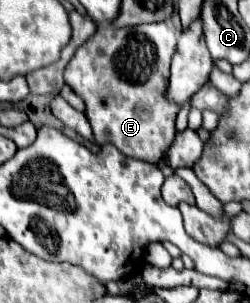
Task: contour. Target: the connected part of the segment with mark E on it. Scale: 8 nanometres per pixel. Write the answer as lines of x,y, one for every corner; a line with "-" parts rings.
163,20
155,24
141,24
135,28
115,28
111,24
99,24
95,36
91,36
83,46
77,48
75,56
65,68
65,84
83,98
85,116
93,128
93,136
99,146
115,144
125,156
135,156
151,164
159,162
161,154
175,136
175,116
179,112
179,106
169,104
163,98
171,56
175,54
175,44
177,30
171,20

